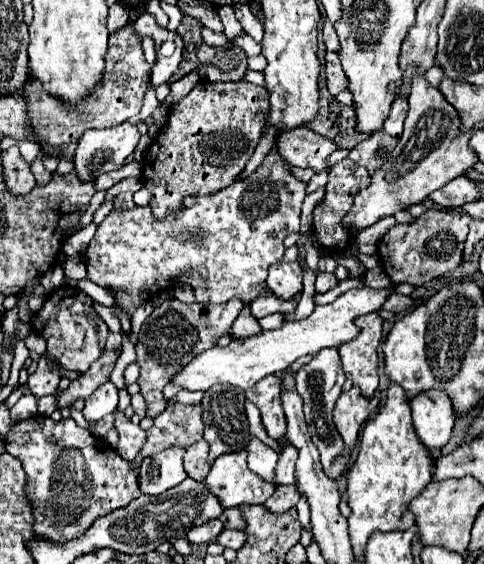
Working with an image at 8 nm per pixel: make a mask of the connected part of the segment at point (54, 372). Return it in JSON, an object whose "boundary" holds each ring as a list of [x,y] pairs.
{"boundary":[[[40,356],[36,372],[28,376],[28,388],[36,398],[56,394],[58,384],[60,384],[60,372],[54,362],[50,362],[46,356]]]}

